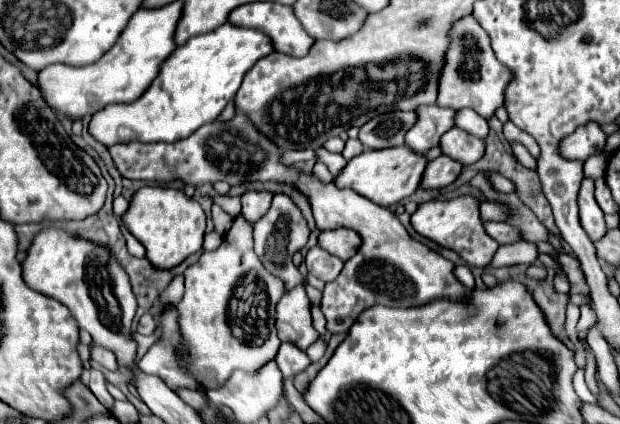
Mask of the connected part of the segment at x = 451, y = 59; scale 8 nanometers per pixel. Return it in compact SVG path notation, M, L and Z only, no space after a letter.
M466 16L466 20L460 20L454 26L454 36L450 44L450 52L446 56L446 68L442 72L442 84L438 90L438 106L442 108L472 108L486 120L494 116L494 112L504 106L504 92L508 84L514 80L514 74L508 66L498 62L490 48L490 40L486 32L480 28L480 24Z

